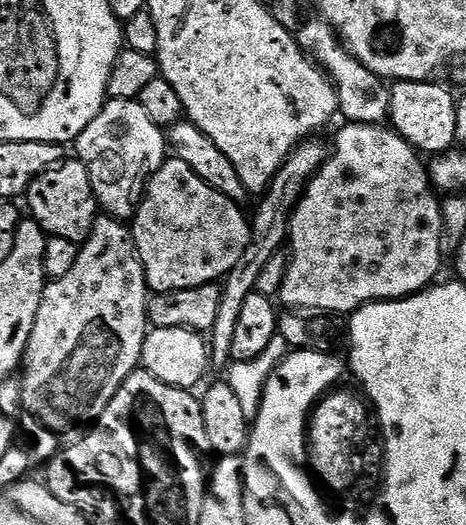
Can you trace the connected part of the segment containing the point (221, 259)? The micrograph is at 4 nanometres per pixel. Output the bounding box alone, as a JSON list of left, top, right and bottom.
[133,157,251,294]

